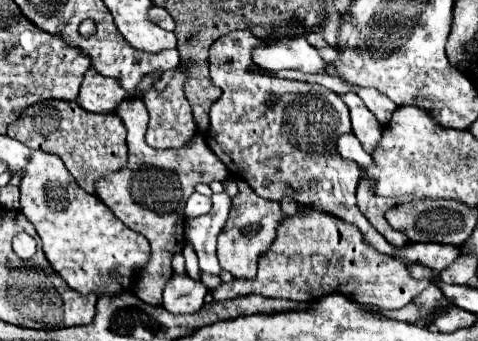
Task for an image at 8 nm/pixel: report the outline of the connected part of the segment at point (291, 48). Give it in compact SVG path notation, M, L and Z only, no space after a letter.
M275 38L275 42L265 42L263 46L257 46L253 50L253 62L263 68L263 70L301 70L301 72L311 72L311 74L325 74L325 60L319 56L319 52L309 46L305 38Z

